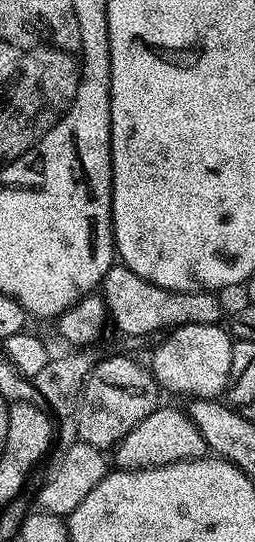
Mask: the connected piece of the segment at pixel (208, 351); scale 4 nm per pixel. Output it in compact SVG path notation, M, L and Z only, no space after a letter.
M191 325L172 328L164 336L165 340L153 355L151 370L153 378L162 388L179 391L181 394L198 399L211 399L220 396L227 385L231 373L231 349L234 340L224 326Z

